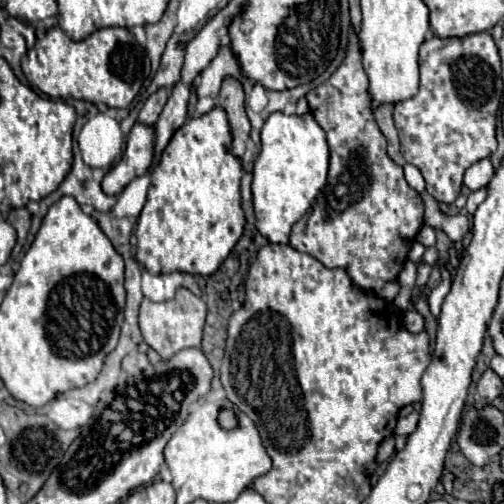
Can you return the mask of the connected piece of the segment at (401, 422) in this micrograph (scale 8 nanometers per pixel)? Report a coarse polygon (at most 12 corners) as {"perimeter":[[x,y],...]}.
{"perimeter":[[419,413],[399,418],[394,434],[409,436],[416,429]]}

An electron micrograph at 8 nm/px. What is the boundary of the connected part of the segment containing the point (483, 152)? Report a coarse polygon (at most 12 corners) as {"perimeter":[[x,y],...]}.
{"perimeter":[[490,32],[420,46],[420,92],[394,106],[400,152],[454,202],[496,152]]}

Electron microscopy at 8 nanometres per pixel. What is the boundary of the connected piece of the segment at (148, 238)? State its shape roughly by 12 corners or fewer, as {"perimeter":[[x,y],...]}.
{"perimeter":[[226,112],[176,130],[136,222],[152,274],[210,276],[244,228]]}

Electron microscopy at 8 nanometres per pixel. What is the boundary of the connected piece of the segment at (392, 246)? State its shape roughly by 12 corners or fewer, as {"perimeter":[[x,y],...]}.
{"perimeter":[[350,26],[306,98],[328,184],[290,246],[362,292],[398,278],[424,204],[386,154]]}

